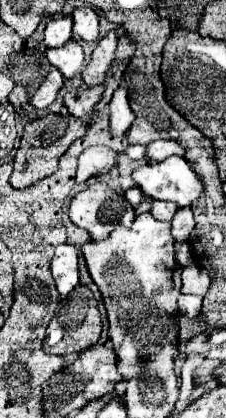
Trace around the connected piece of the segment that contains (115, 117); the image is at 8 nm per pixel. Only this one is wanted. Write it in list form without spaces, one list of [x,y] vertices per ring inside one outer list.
[[[120,85],[114,91],[114,97],[110,101],[110,135],[112,137],[126,135],[132,123],[134,123],[134,113],[132,113],[132,109],[128,105],[126,87]]]

